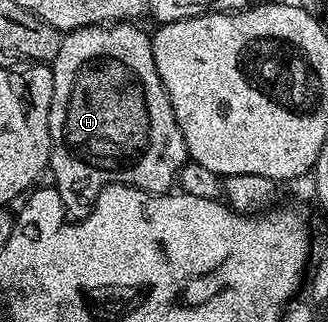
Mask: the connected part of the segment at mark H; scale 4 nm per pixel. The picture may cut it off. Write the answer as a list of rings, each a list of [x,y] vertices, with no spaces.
[[[107,23],[104,25],[89,25],[83,29],[69,30],[60,43],[60,51],[54,56],[52,68],[54,71],[54,90],[52,91],[52,107],[50,108],[50,163],[49,172],[54,172],[53,188],[57,189],[62,200],[63,210],[70,213],[71,218],[86,219],[94,210],[100,191],[110,185],[133,185],[146,193],[169,193],[175,188],[178,172],[186,166],[188,154],[184,135],[176,123],[176,115],[172,111],[172,103],[164,91],[164,83],[156,71],[156,59],[152,55],[152,37],[149,32],[137,29],[134,23]]]

